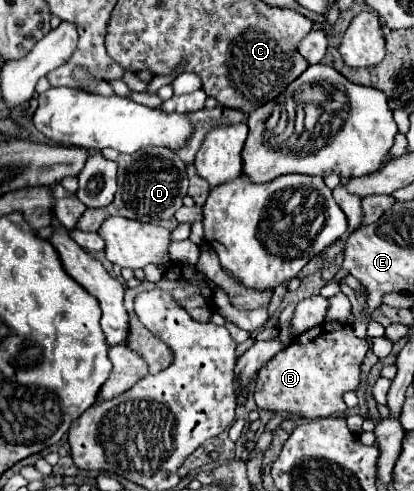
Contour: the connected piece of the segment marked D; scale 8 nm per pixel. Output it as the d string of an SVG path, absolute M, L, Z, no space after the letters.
M110 148L102 150L104 158L114 160L120 166L120 186L114 196L114 202L100 210L86 210L78 220L80 230L98 232L102 222L110 216L124 216L138 222L162 222L170 220L174 212L182 206L182 198L188 190L186 164L168 148L144 148L134 154L120 154Z

